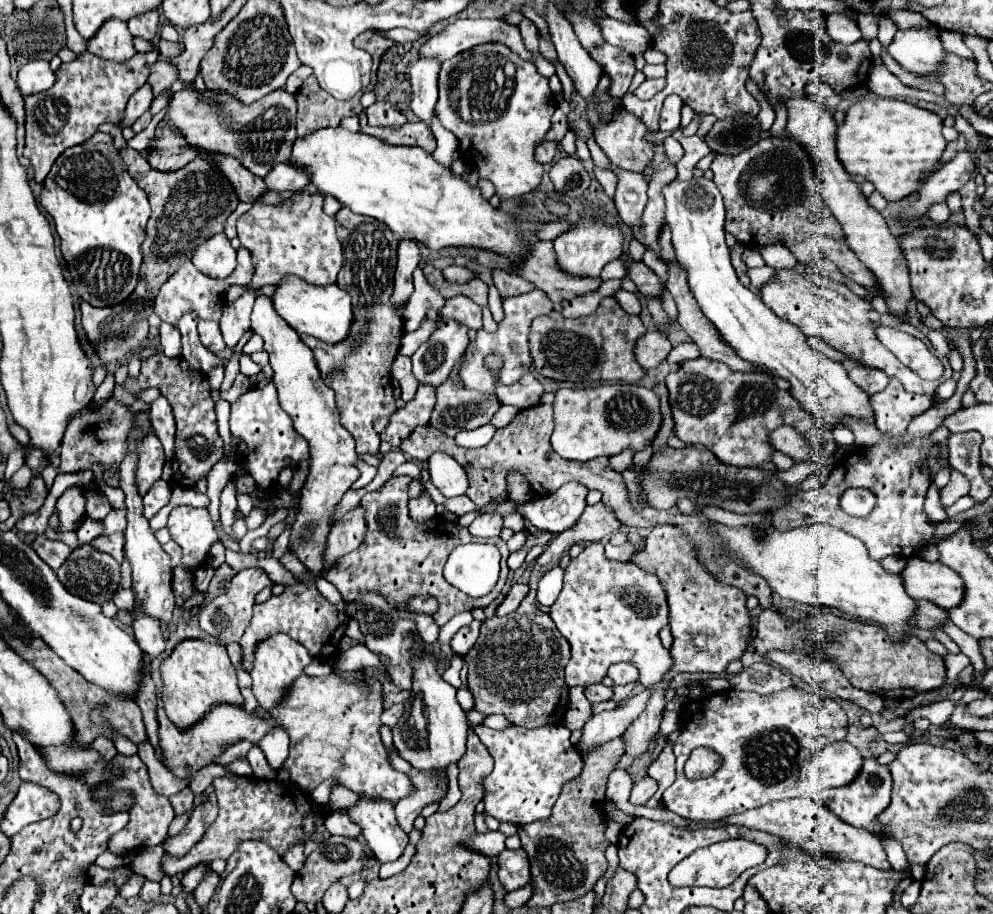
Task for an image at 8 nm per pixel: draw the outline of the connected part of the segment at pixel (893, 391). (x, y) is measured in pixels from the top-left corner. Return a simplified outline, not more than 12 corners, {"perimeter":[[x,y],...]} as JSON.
{"perimeter":[[898,379],[872,396],[876,427],[902,437],[932,397],[904,391]]}

